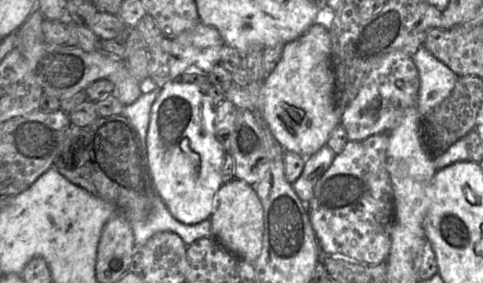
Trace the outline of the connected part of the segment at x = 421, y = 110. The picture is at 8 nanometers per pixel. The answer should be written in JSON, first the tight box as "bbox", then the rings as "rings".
{"bbox":[412,46,458,119],"rings":[[[424,46],[412,57],[419,73],[417,111],[422,119],[449,96],[458,76]]]}

